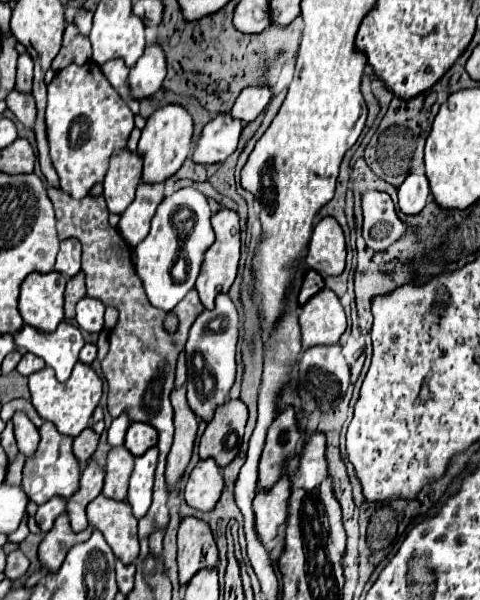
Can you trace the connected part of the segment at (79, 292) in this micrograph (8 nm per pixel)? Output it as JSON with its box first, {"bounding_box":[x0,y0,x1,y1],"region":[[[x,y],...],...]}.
{"bounding_box":[64,271,86,321],"region":[[[80,271],[76,277],[72,277],[68,283],[66,283],[66,293],[64,293],[64,319],[70,321],[74,319],[74,307],[80,299],[86,297],[86,287],[84,287],[84,273]]]}

